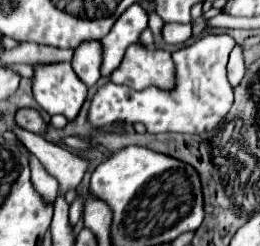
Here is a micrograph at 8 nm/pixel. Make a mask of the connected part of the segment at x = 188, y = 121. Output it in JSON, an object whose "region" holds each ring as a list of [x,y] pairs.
{"region":[[[205,35],[193,45],[173,53],[177,67],[177,87],[173,91],[161,91],[157,87],[145,91],[131,91],[115,83],[103,85],[91,101],[89,121],[95,127],[111,127],[117,121],[143,123],[149,133],[201,133],[211,131],[225,119],[233,105],[233,89],[227,81],[227,61],[235,47],[235,39],[229,35]]]}

